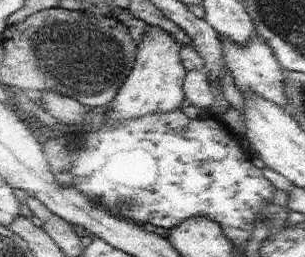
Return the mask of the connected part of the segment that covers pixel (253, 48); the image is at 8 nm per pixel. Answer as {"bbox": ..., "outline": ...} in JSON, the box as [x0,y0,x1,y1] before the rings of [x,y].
{"bbox":[220,33,289,109],"outline":[[[254,33],[251,41],[245,47],[233,43],[233,39],[229,39],[225,35],[220,35],[220,39],[227,68],[231,71],[237,89],[241,93],[261,95],[263,99],[267,99],[267,101],[271,101],[271,103],[275,103],[275,105],[279,105],[281,109],[284,109],[289,104],[289,100],[287,100],[287,96],[283,91],[283,80],[286,75],[281,71],[279,62],[277,62],[271,47],[257,33]]]}

